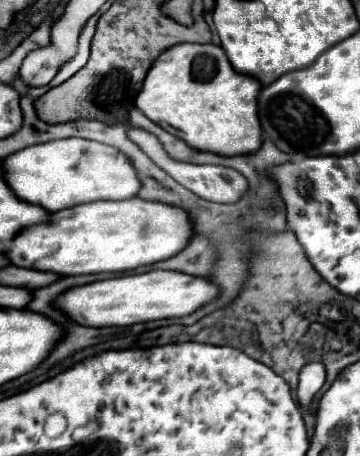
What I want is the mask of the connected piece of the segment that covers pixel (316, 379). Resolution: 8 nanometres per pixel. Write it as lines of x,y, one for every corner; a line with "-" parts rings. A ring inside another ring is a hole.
310,362
300,370
300,384
298,384
298,400
300,406
304,408
304,420
308,426
308,434
312,434
314,428
314,418
308,414
308,404
312,402
314,394
324,386
326,380
326,370
322,366
322,362

